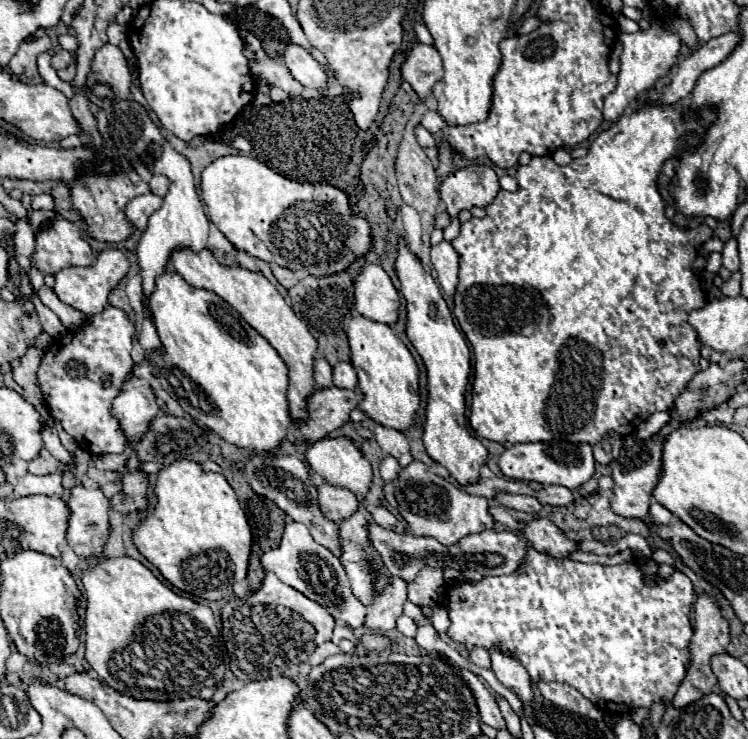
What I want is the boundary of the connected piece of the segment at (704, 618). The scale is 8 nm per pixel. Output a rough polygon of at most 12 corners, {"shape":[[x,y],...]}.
{"shape":[[698,596],[690,666],[672,700],[684,708],[716,686],[710,660],[730,642],[710,596]]}

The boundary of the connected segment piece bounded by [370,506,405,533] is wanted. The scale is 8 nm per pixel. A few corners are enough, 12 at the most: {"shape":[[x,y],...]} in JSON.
{"shape":[[374,506],[372,518],[386,530],[404,533],[405,527],[384,506]]}

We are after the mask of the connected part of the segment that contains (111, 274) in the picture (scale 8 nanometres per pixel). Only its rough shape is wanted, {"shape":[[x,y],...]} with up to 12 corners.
{"shape":[[112,248],[94,266],[56,274],[58,298],[100,314],[126,276],[128,258]]}

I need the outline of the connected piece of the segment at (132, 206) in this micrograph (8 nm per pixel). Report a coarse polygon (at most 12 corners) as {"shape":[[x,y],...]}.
{"shape":[[152,192],[138,196],[126,206],[126,216],[144,230],[162,198]]}

